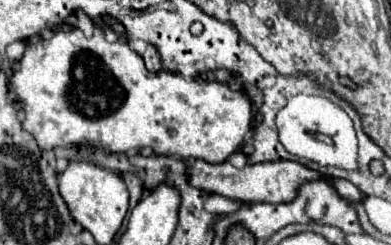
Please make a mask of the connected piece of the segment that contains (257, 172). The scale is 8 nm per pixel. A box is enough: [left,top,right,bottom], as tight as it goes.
[187,160,319,204]

